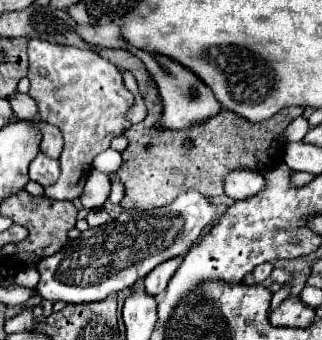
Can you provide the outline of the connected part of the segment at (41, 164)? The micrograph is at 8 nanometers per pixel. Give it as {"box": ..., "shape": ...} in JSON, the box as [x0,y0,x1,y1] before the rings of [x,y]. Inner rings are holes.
{"box":[29,153,59,187],"shape":[[[39,153],[31,165],[29,165],[29,179],[43,185],[43,187],[49,187],[57,181],[59,177],[59,161],[57,159],[51,159],[43,153]]]}

